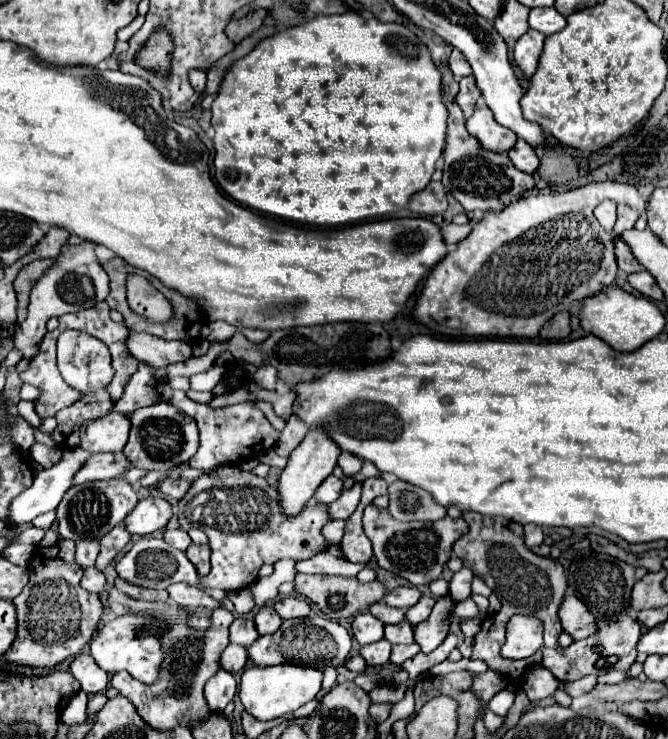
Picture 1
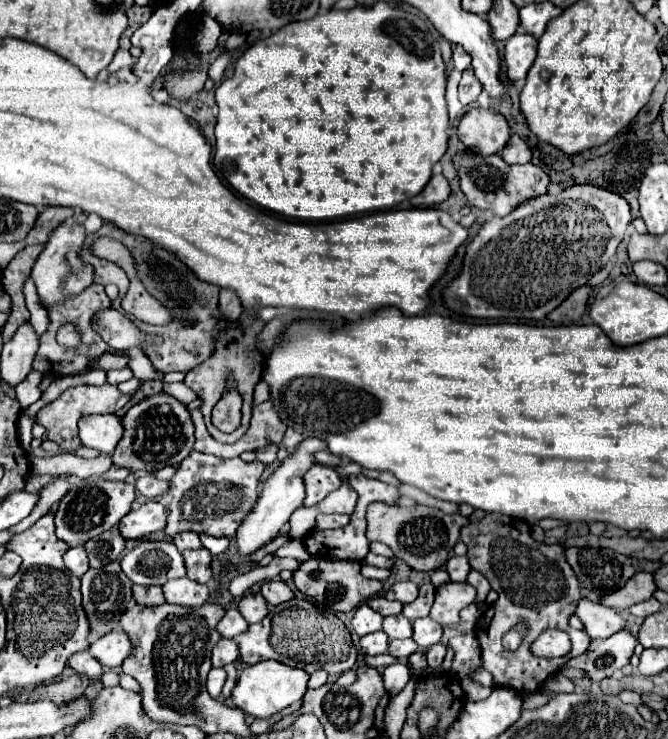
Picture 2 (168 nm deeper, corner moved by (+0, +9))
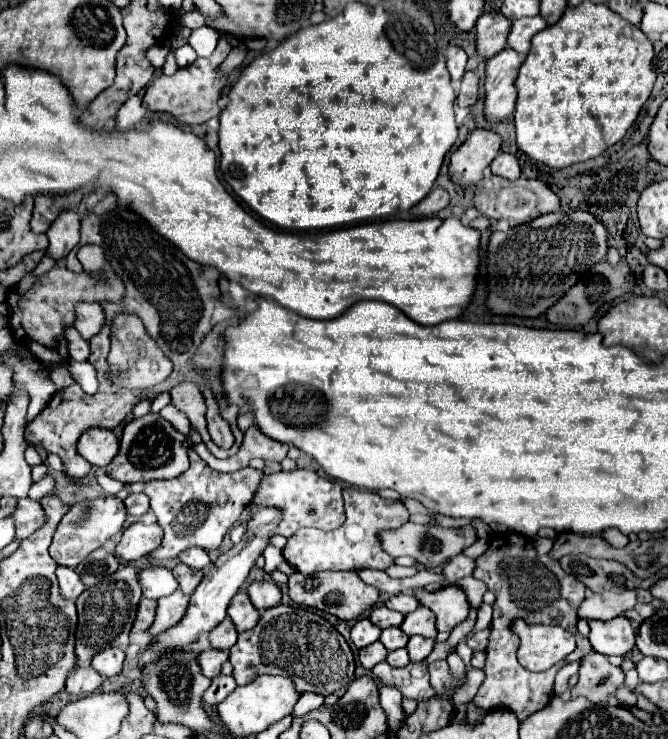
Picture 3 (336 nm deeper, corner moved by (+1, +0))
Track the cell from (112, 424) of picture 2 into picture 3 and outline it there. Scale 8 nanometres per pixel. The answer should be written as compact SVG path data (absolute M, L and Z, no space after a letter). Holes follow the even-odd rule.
M89 428L79 438L79 454L95 468L105 468L119 452L119 440L111 430Z

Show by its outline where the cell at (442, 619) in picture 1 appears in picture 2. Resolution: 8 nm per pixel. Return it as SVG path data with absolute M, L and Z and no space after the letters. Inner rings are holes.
M420 617L414 621L414 635L412 639L418 643L418 647L434 645L442 639L442 625L436 623L430 617Z

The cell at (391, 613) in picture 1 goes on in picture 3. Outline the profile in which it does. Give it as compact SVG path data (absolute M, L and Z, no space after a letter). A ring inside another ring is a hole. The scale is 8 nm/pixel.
M377 606L377 608L371 610L369 620L379 628L391 628L391 626L401 626L403 614L395 612L395 610L389 610L387 606Z

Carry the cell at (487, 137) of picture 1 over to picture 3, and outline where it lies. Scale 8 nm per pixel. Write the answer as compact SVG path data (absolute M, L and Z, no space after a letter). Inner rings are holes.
M483 128L473 130L467 136L467 140L459 146L459 150L453 152L453 156L451 156L451 162L449 162L449 176L451 176L451 180L455 184L459 184L459 186L473 186L473 184L477 184L483 178L485 168L489 168L489 164L497 156L499 148L501 148L501 136L499 134L495 134L493 130L483 130Z

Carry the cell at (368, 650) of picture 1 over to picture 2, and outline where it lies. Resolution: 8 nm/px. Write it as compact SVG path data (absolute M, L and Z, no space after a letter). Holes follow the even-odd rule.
M376 631L376 633L368 633L364 637L360 637L360 647L366 655L380 655L386 653L388 647L388 637L384 631Z

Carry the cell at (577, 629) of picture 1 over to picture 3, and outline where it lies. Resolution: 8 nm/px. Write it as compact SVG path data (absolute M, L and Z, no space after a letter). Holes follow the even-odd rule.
M617 616L607 622L591 620L589 626L591 626L589 642L593 650L597 650L599 654L627 656L635 648L637 632L625 616Z

